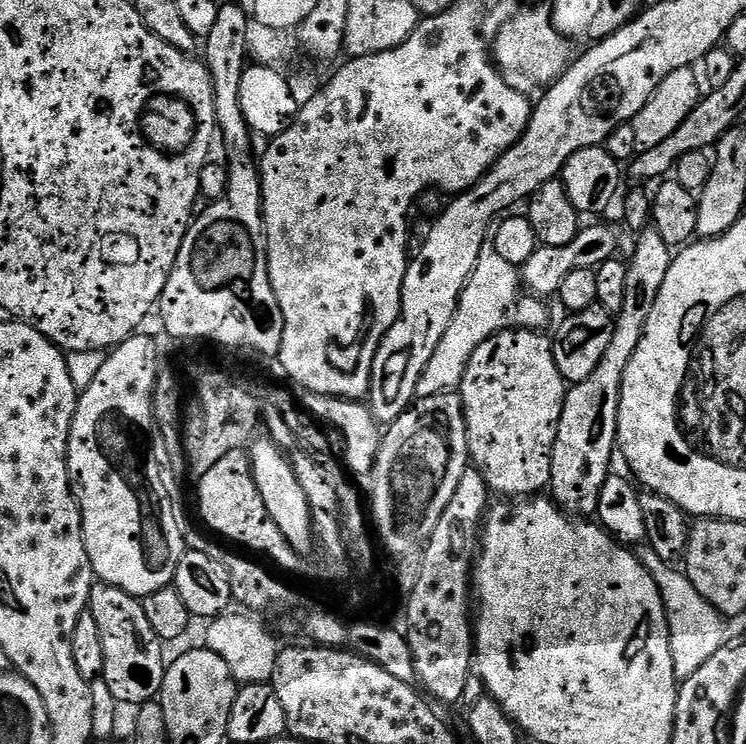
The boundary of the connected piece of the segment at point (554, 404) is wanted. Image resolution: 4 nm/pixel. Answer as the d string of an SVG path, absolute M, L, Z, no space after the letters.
M511 328L505 332L494 334L474 350L470 362L464 371L464 377L458 389L460 401L464 403L464 421L468 431L468 455L476 471L484 474L484 481L488 484L493 493L496 492L500 498L531 498L543 493L552 482L552 447L556 441L556 431L558 422L562 418L564 409L564 397L566 395L566 383L562 374L559 373L558 366L555 364L555 356L552 353L553 341L540 330L531 328Z

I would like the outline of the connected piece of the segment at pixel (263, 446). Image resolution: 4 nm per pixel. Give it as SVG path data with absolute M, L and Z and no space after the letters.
M271 438L260 439L253 439L250 444L252 477L258 486L258 494L262 494L262 502L286 543L298 553L311 553L311 548L314 548L312 530L314 511L308 504L302 486L299 485L288 456L281 452L280 447Z

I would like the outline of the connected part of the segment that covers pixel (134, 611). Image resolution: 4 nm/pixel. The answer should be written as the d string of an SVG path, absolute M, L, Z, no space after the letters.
M103 582L93 583L88 599L87 611L98 622L98 634L102 634L102 654L104 655L103 680L110 686L117 704L144 704L157 699L164 681L165 645L156 637L146 618L143 603L128 592L118 590Z

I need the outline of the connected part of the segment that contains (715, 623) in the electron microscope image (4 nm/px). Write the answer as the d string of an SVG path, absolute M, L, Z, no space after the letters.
M637 547L635 554L640 559L640 565L652 575L654 582L659 586L660 596L669 611L668 639L672 642L672 657L677 673L687 674L698 670L698 666L703 666L706 658L710 658L710 654L716 653L724 644L725 617L716 612L714 606L710 606L710 602L706 602L706 598L698 594L698 590L694 590L694 586L683 571L658 558L658 554L654 554L652 548Z

